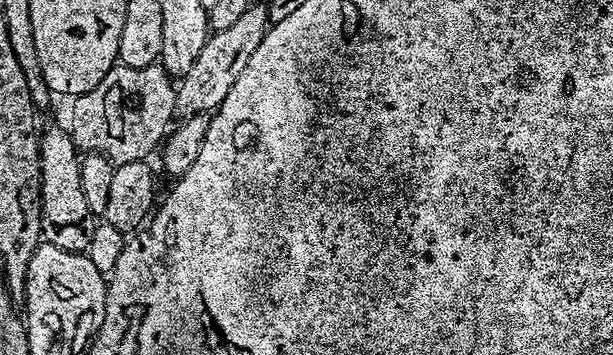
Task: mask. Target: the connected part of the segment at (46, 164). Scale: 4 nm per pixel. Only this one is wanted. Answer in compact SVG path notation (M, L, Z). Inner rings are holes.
M48 129L44 133L43 130L40 137L40 232L47 244L71 253L87 250L90 235L98 224L82 191L80 158L71 132Z

